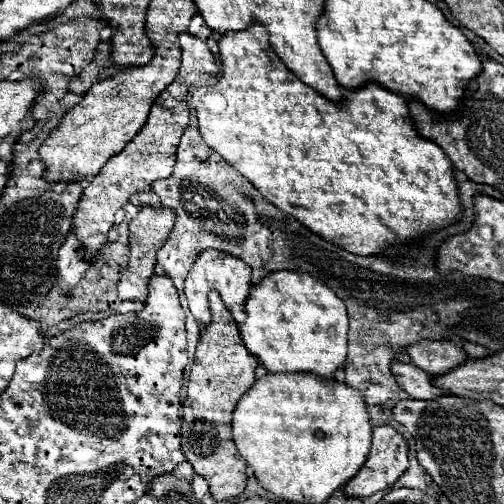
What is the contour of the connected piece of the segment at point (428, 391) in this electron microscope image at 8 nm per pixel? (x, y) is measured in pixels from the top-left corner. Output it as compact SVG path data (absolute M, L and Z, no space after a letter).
M394 363L392 365L394 377L398 385L412 397L412 399L436 399L448 395L448 391L434 385L434 377L424 373L414 363Z

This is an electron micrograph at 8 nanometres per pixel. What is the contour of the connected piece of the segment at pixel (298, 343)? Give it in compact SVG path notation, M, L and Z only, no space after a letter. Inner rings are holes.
M278 271L252 285L244 303L246 321L240 335L248 351L270 371L310 371L322 377L334 377L346 361L348 315L346 305L336 293L316 281L310 273Z

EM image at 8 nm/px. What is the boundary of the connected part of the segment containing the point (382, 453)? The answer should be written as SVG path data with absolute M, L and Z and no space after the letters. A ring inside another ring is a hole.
M390 425L374 427L374 431L372 431L372 447L370 447L368 459L364 461L360 471L344 485L344 493L348 497L368 497L368 495L372 495L376 491L382 491L382 489L388 489L390 485L394 485L396 479L406 469L408 469L408 443L402 437L402 433L398 433Z

